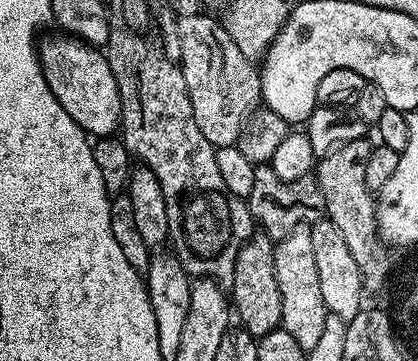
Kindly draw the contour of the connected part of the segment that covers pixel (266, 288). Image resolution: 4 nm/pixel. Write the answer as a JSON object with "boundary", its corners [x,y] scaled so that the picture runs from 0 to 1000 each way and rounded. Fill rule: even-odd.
{"boundary":[[[632,640],[589,668],[562,717],[562,740],[553,787],[553,839],[579,909],[617,939],[634,934],[653,911],[665,909],[675,884],[675,820],[667,817],[667,784],[658,762],[658,670]]]}

